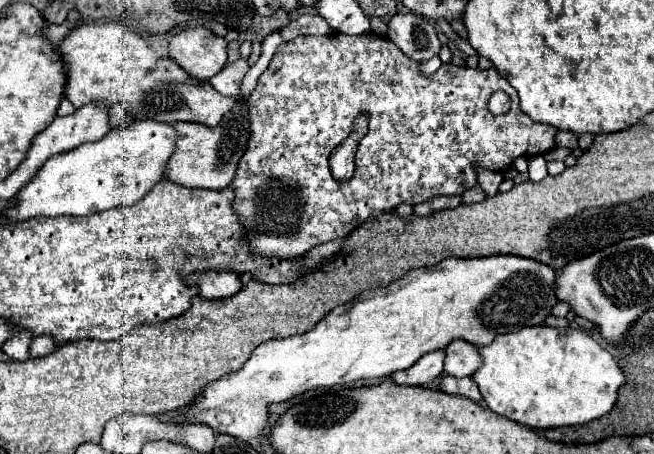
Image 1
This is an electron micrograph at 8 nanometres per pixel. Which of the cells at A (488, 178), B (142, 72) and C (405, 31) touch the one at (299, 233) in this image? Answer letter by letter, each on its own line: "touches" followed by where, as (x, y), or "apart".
A: touches (491, 171)
B: touches (263, 72)
C: touches (401, 50)

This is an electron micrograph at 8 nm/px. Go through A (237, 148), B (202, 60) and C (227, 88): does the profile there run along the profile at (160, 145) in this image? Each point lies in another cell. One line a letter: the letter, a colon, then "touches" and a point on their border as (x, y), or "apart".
A: touches (173, 150)
B: apart
C: apart

